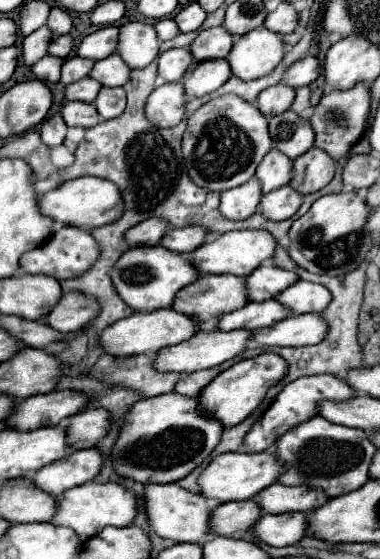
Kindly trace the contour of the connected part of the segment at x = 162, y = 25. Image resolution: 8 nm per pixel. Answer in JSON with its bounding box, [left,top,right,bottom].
[154,19,178,41]

